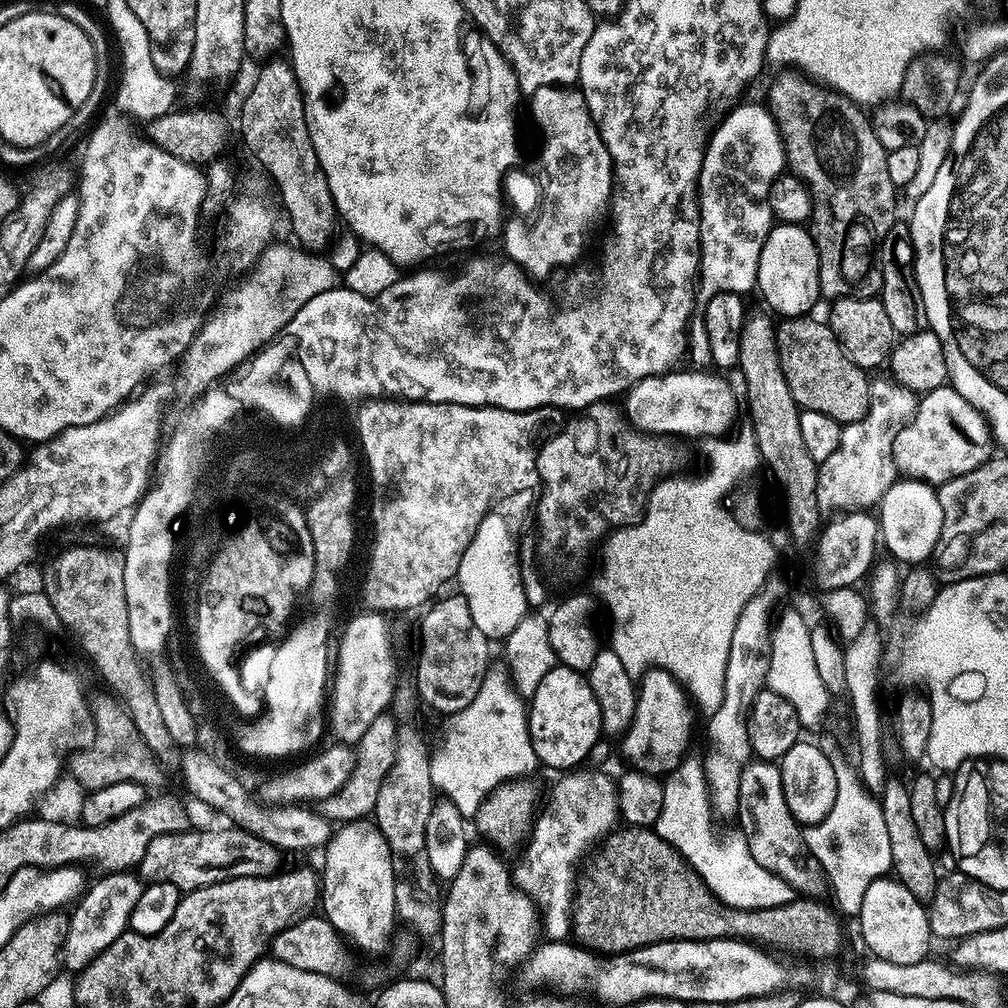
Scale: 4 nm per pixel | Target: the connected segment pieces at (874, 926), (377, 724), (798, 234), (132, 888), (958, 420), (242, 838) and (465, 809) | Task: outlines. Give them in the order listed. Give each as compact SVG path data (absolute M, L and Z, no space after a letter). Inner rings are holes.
M881 878L870 882L866 894L862 898L862 910L858 917L860 923L860 936L864 939L864 944L869 948L871 955L878 960L886 962L898 962L899 964L913 964L929 959L934 943L931 924L928 921L929 909L921 901L917 900L906 886L902 886L900 881L895 878Z
M385 714L374 718L370 730L362 734L362 738L354 745L356 753L356 765L352 773L346 778L344 785L334 794L319 801L318 811L330 822L347 822L368 818L375 813L378 802L378 790L382 788L382 782L393 761L396 760L396 733L398 724Z
M777 223L769 230L761 257L758 258L756 288L764 295L765 302L769 304L767 307L777 317L807 316L813 311L811 308L816 300L821 299L820 267L818 250L807 227Z
M135 871L110 872L101 875L87 885L86 891L79 897L72 917L66 923L64 943L62 945L62 964L69 973L78 974L88 961L93 960L114 938L118 938L128 928L128 919L142 898L146 884ZM80 904L80 905L79 905Z
M945 386L919 397L912 421L894 438L892 457L901 477L939 486L985 464L993 455L992 448L994 441L984 416L958 390Z
M227 827L204 833L191 832L191 830L171 832L154 838L150 846L146 846L144 856L139 862L139 875L148 882L170 882L174 887L179 888L181 893L187 894L193 892L195 888L205 888L223 880L237 880L243 876L266 876L275 873L281 867L279 866L281 853L275 845L259 840L257 836L250 835L242 828Z
M489 667L482 686L478 686L478 695L466 710L458 710L447 717L448 725L440 736L440 745L435 745L431 753L430 778L433 789L445 799L454 802L460 813L466 818L475 817L480 803L490 795L497 785L507 780L528 778L538 768L536 751L528 733L528 710L525 697L521 696L514 685L507 667Z

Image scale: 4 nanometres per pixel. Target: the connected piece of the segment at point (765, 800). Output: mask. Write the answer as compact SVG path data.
M749 762L744 768L740 779L740 820L739 831L742 833L745 842L748 844L750 854L754 854L754 862L766 870L770 870L778 879L800 894L816 894L820 887L825 887L826 877L820 871L819 864L812 859L801 825L792 816L789 806L786 804L785 795L782 790L782 778L779 767L772 762Z

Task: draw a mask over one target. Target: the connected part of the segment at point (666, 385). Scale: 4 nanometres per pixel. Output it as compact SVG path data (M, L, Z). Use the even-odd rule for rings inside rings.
M672 370L659 376L647 376L645 380L639 380L628 389L626 415L632 424L641 432L667 434L673 438L720 438L731 433L732 423L736 420L735 390L722 377L715 376L720 374L712 370L676 371Z

